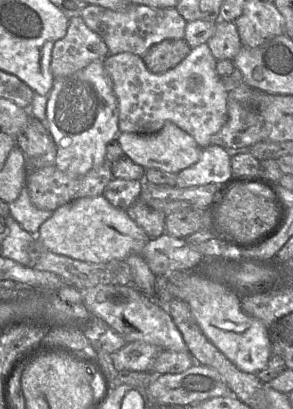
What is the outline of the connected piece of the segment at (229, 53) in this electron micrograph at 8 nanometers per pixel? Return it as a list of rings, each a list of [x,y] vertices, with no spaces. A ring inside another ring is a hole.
[[[219,20],[215,33],[207,42],[216,60],[233,60],[242,48],[235,22]]]

